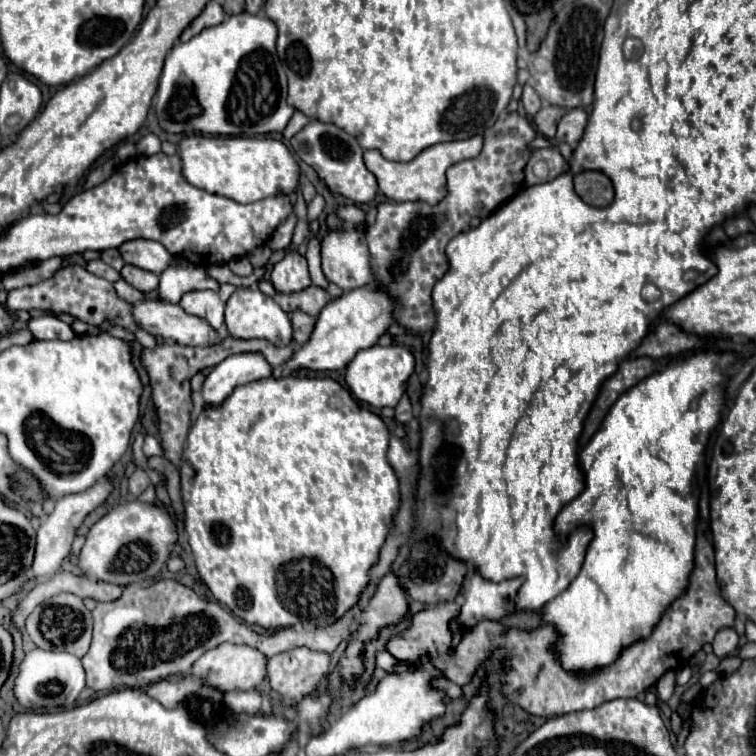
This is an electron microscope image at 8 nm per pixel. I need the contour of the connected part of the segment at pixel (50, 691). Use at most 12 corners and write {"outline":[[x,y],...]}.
{"outline":[[25,653],[13,693],[27,709],[73,705],[85,671],[79,657]]}

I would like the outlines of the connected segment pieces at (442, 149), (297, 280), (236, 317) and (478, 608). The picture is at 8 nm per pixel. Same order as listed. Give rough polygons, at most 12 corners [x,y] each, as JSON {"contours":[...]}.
{"contours":[[[483,137],[431,145],[407,163],[363,151],[379,191],[437,205],[445,171],[477,157]],[[291,251],[273,265],[273,287],[293,293],[309,287],[307,259]],[[239,287],[225,325],[237,339],[293,339],[289,315],[259,289]],[[473,571],[461,587],[463,605],[451,619],[449,651],[463,629],[513,611],[523,579],[493,583]]]}

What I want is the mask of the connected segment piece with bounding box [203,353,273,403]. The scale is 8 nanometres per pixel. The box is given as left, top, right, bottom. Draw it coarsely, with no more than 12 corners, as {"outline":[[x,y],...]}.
{"outline":[[261,353],[229,355],[207,375],[205,403],[233,387],[267,379]]}

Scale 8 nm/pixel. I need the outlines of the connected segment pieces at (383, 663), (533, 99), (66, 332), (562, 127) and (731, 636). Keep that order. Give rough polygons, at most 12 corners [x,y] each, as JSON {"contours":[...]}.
{"contours":[[[387,651],[375,655],[377,667],[393,671],[397,659]],[[531,85],[523,87],[521,101],[531,117],[541,109],[541,99]],[[51,315],[31,317],[27,323],[35,339],[75,337],[71,327]],[[571,109],[559,121],[557,139],[575,147],[587,113]],[[733,627],[719,629],[713,653],[723,659],[737,649]]]}

